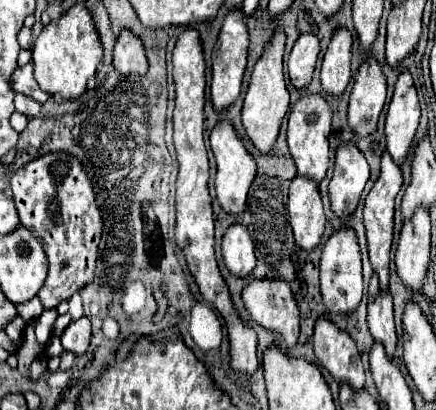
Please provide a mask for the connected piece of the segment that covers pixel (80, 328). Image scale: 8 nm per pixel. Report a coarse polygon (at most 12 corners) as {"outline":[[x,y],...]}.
{"outline":[[87,317],[75,319],[61,335],[65,351],[81,355],[91,339]]}

